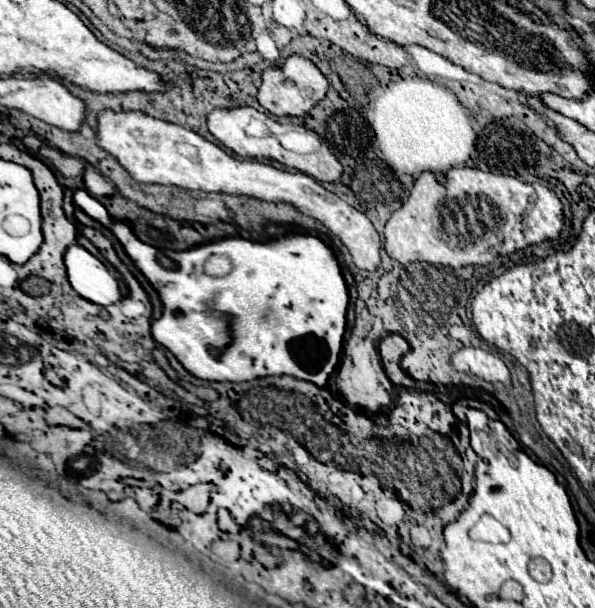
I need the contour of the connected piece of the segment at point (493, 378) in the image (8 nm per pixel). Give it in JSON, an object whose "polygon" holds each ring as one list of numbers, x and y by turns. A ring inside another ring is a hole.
{"polygon":[[460,348,450,356,450,366,458,372,474,374,478,378,484,378,486,382,502,382,504,386,510,386,510,372,506,364,482,350,482,348]]}

